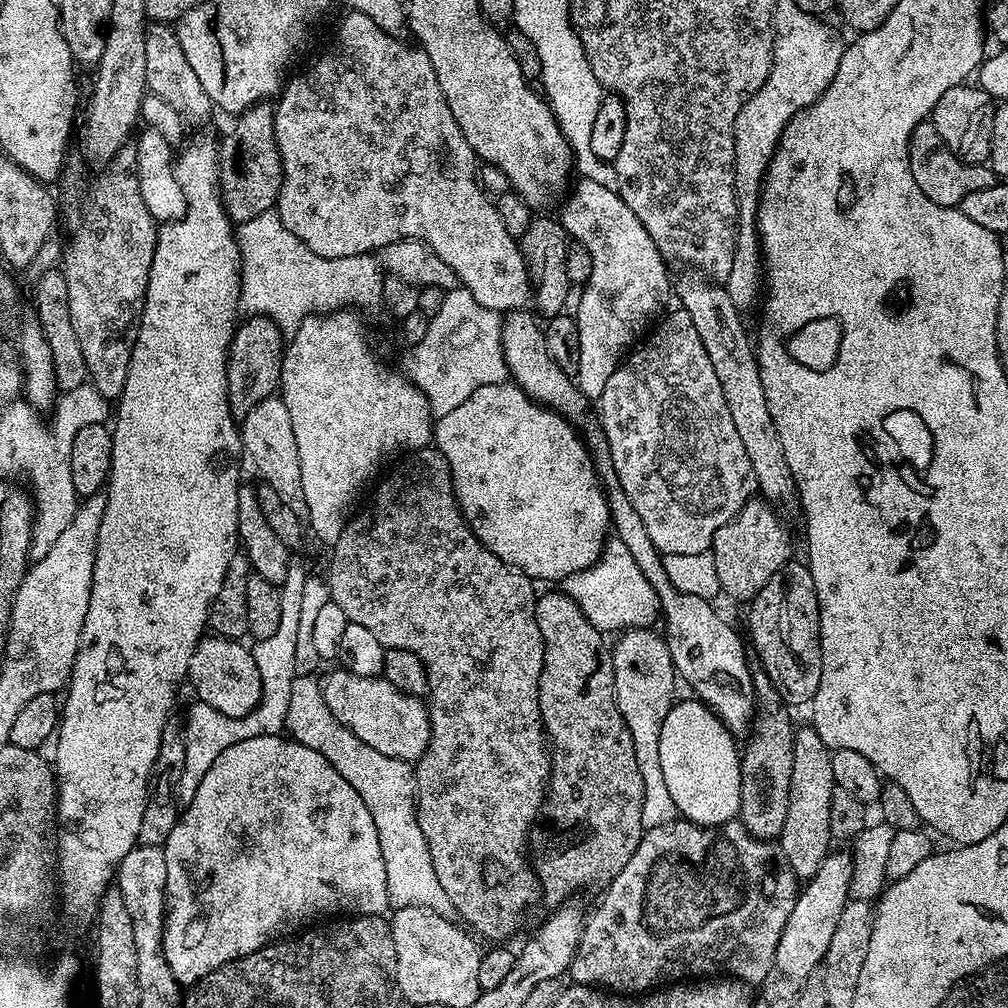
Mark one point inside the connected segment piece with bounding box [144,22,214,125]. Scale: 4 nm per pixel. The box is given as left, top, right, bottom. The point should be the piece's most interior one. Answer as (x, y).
(169, 76)

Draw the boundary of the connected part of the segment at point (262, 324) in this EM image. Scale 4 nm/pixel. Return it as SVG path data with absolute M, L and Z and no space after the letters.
M248 316L236 325L232 336L232 345L228 348L228 365L226 382L228 383L228 401L232 415L242 418L258 402L277 395L280 386L280 367L284 361L286 347L285 333L270 318L265 316Z

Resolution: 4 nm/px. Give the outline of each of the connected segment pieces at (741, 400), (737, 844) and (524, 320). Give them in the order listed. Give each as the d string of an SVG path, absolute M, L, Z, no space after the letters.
M684 274L674 284L675 295L680 295L679 307L685 308L702 337L702 346L706 346L706 358L710 358L714 366L714 374L718 374L718 383L722 386L722 394L726 394L726 402L730 406L730 418L738 430L738 438L742 438L742 446L750 457L750 466L754 466L756 486L759 495L774 506L788 504L797 499L796 483L792 480L790 466L786 466L786 453L782 451L782 442L778 442L778 426L774 426L774 418L770 418L770 406L766 406L766 390L762 390L762 378L758 374L758 362L753 337L748 337L744 324L740 321L741 309L734 306L728 297L727 287L716 282L709 282L699 274Z
M677 818L662 826L647 829L642 842L638 842L638 850L634 850L630 862L626 862L626 866L622 866L619 874L613 880L608 881L603 892L604 897L601 898L600 905L592 913L590 911L587 913L584 929L580 935L580 944L572 959L570 976L573 977L571 979L577 984L595 986L597 989L607 990L612 994L644 994L665 982L683 981L687 977L684 975L687 974L688 968L696 975L693 976L696 978L708 978L720 973L743 980L749 986L763 984L766 974L770 974L772 969L774 950L778 948L778 938L782 938L782 930L786 930L786 918L790 918L790 910L794 910L794 902L798 895L798 881L790 862L786 862L779 847L775 843L759 840L756 836L750 835L746 826L740 823L739 819L719 824L713 828L704 828L701 824Z
M528 310L509 312L502 320L502 350L511 383L521 388L536 403L575 420L574 418L590 408L590 401L580 393L575 379L565 374L558 367L558 362L550 358L550 354L546 351L543 327L539 323L536 325L537 317L531 311L529 312Z

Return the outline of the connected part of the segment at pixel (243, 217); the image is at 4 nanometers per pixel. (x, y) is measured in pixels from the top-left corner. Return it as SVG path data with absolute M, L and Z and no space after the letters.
M261 102L245 112L239 113L232 129L218 144L218 174L220 175L220 200L233 225L250 222L258 214L275 209L276 199L280 196L280 187L284 171L280 161L280 151L274 134L273 105Z

